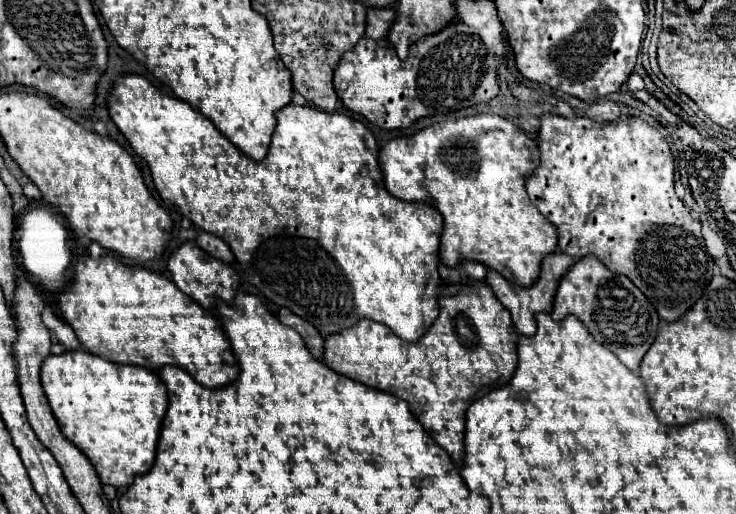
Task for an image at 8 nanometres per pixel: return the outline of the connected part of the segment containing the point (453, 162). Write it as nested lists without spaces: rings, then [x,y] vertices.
[[[480,113],[436,123],[408,137],[386,141],[380,147],[378,161],[384,175],[384,185],[394,197],[402,201],[424,201],[434,205],[442,213],[444,229],[440,237],[440,259],[452,267],[460,257],[468,257],[490,267],[486,273],[486,283],[492,287],[498,301],[510,311],[516,331],[522,335],[534,335],[536,333],[534,315],[540,311],[550,313],[556,285],[560,277],[568,271],[568,267],[574,263],[572,257],[564,255],[562,251],[554,251],[558,247],[556,229],[530,203],[528,193],[524,189],[524,179],[528,177],[530,169],[536,169],[540,163],[534,139],[528,139],[522,129],[518,129],[504,117]]]

